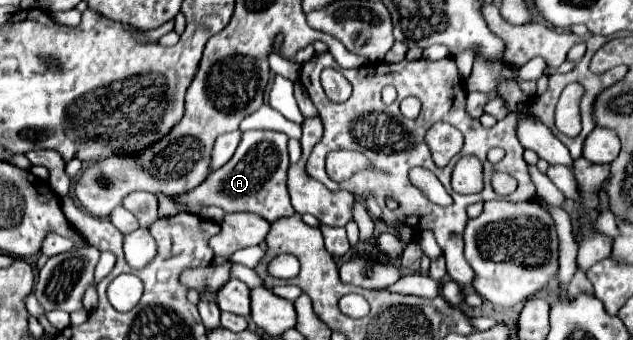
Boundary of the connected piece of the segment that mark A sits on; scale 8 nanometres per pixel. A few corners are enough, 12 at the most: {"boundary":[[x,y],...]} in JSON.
{"boundary":[[245,131],[231,161],[195,191],[157,195],[159,217],[221,207],[277,219],[287,191],[287,135]]}

